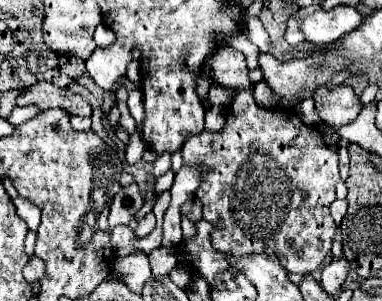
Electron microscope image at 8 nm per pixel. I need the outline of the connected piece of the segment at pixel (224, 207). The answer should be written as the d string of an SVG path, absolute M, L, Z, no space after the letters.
M220 46L216 54L206 58L202 70L214 74L214 80L226 80L232 88L238 88L236 100L226 108L226 122L220 132L200 132L190 136L182 146L184 166L204 166L202 182L198 186L198 200L202 202L204 220L214 224L210 234L216 252L246 256L246 254L268 254L276 256L288 272L310 274L316 272L326 256L336 234L336 224L330 216L330 204L336 200L338 176L338 148L328 146L316 128L302 124L292 108L260 108L252 92L248 92L250 78L246 58L242 52Z

